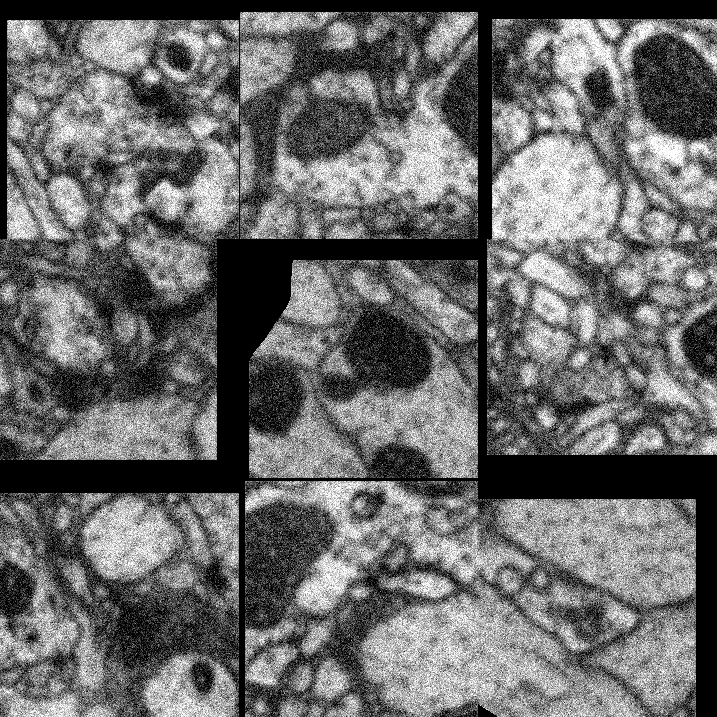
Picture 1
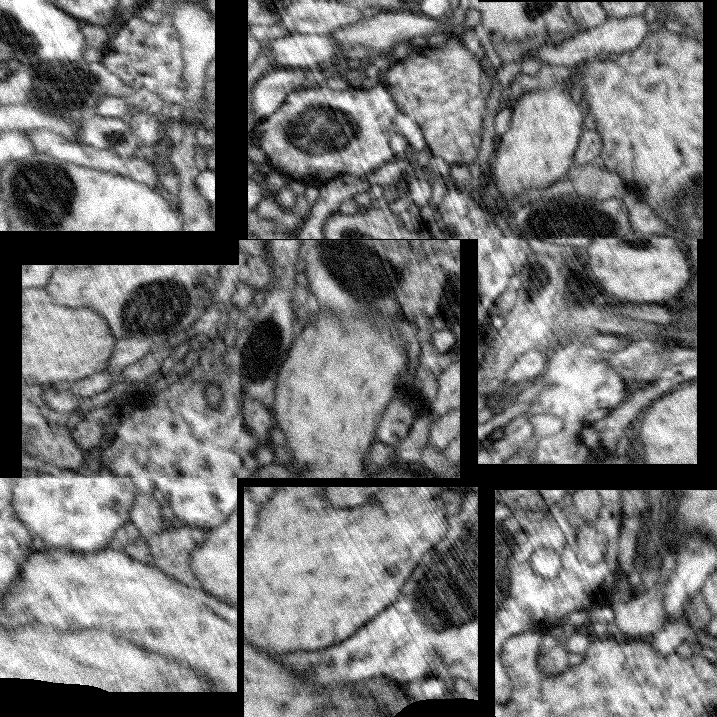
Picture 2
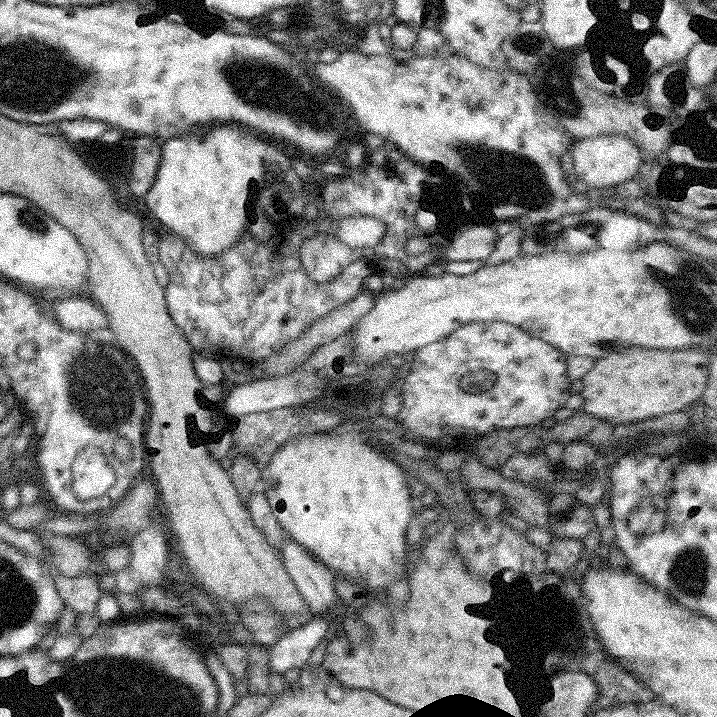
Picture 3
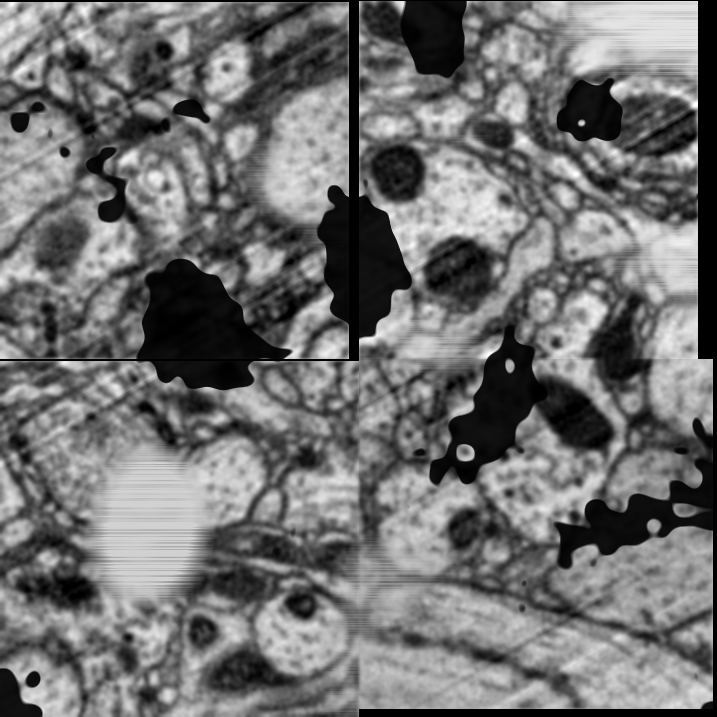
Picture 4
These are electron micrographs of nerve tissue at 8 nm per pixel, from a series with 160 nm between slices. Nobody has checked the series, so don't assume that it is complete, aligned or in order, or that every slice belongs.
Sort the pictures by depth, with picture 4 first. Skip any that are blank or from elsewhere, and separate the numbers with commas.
4, 2, 1, 3

